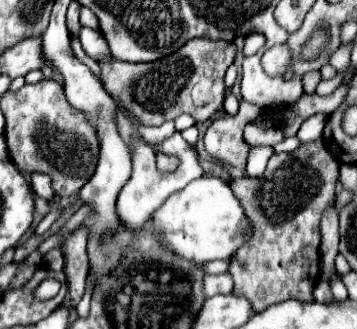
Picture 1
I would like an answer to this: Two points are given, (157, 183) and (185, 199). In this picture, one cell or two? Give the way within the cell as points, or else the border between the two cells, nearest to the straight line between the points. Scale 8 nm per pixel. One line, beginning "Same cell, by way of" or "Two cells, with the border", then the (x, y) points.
Two cells, with the border (151, 219), (153, 213), (172, 194), (183, 190), (190, 182), (205, 176)

